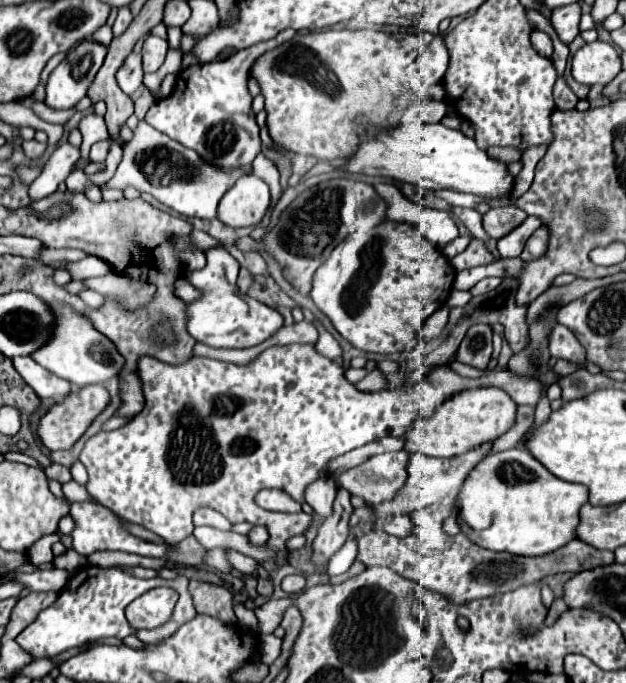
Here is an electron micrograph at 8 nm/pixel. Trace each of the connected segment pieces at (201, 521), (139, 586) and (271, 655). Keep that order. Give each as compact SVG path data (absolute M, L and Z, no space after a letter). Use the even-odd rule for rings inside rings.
M198 509L194 513L194 525L210 525L210 527L216 527L216 529L222 529L222 531L228 531L232 527L226 521L226 517L220 515L214 509Z
M82 567L66 583L58 601L52 607L40 611L40 615L18 635L16 641L35 659L52 658L64 653L66 649L80 647L92 639L100 639L100 637L124 639L130 633L134 633L142 643L158 643L158 641L166 639L168 635L172 635L176 631L176 627L194 619L194 615L196 615L196 611L192 605L192 597L188 593L188 577L184 577L184 575L178 575L176 579L160 579L160 577L138 579L138 577L132 577L132 575L128 575L120 569L114 569L114 567L110 567L110 569ZM154 587L174 587L174 591L180 593L180 601L166 625L152 629L152 631L132 631L124 617L124 609L136 597L140 597L142 593L146 593Z
M262 635L260 637L262 663L272 665L278 659L278 655L280 655L280 645L282 645L282 639L278 639L276 635Z

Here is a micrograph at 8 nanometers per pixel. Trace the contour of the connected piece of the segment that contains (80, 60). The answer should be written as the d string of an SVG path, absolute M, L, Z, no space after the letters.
M84 39L70 49L66 59L48 77L46 105L52 109L72 109L86 95L104 57L106 47L92 39Z

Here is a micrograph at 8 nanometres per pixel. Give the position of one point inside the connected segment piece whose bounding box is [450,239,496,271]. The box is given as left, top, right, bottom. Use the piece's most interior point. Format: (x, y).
(476, 253)

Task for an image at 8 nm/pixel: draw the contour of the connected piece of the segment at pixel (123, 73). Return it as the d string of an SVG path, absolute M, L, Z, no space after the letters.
M130 53L124 61L124 65L118 69L116 75L116 83L118 87L126 93L132 95L140 85L142 85L142 59L140 53Z

